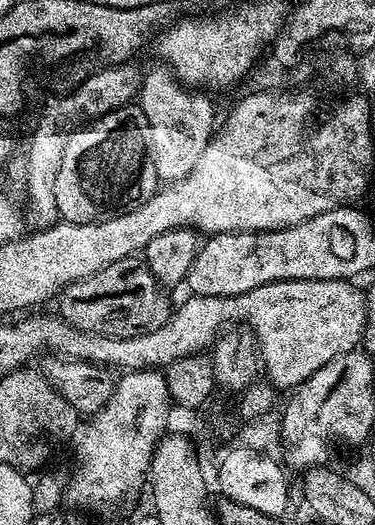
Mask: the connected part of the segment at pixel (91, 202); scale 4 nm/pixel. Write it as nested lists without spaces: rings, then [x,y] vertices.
[[[129,104],[111,110],[109,114],[94,119],[81,130],[75,130],[66,140],[66,152],[62,152],[62,168],[58,172],[54,188],[54,196],[58,196],[58,212],[63,221],[90,224],[99,222],[101,218],[111,218],[114,214],[124,213],[137,199],[140,202],[150,200],[157,189],[158,175],[148,155],[148,121],[139,105]]]

